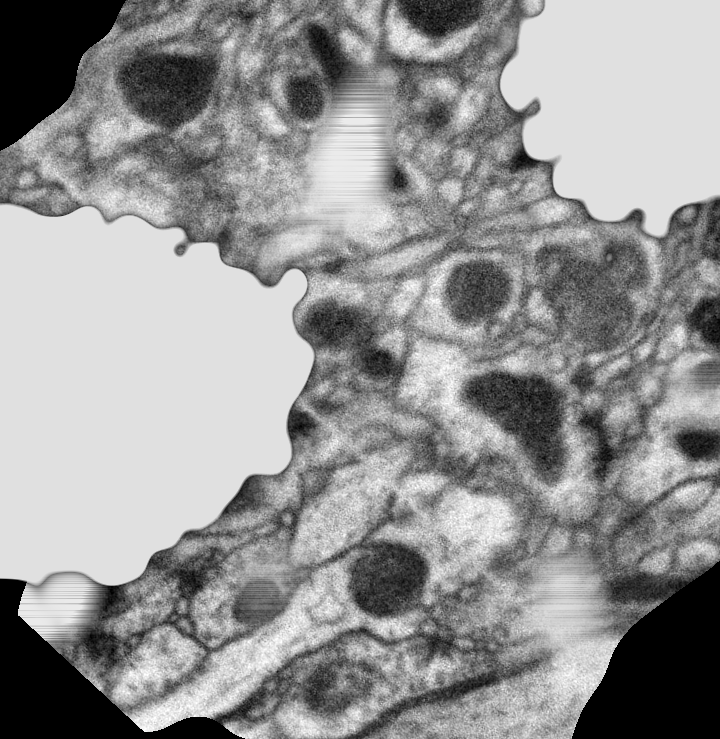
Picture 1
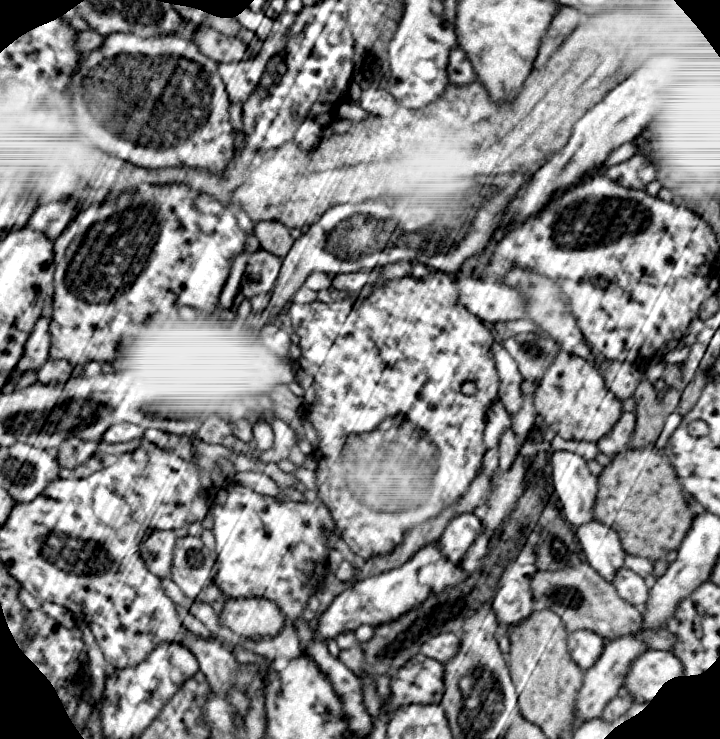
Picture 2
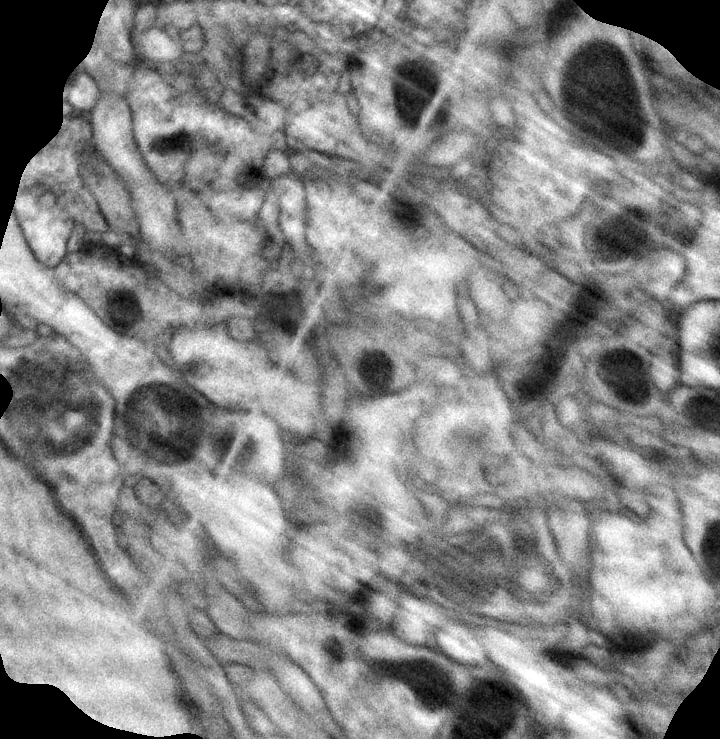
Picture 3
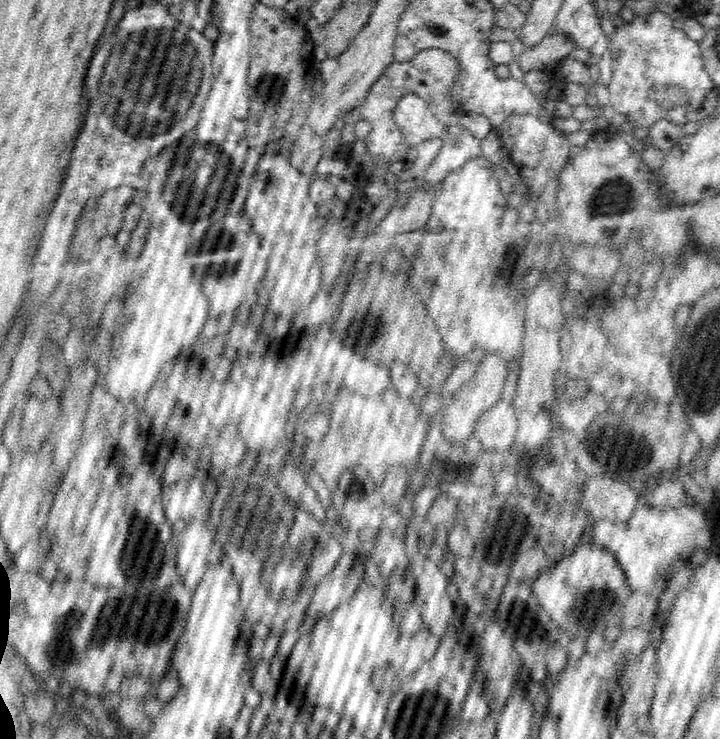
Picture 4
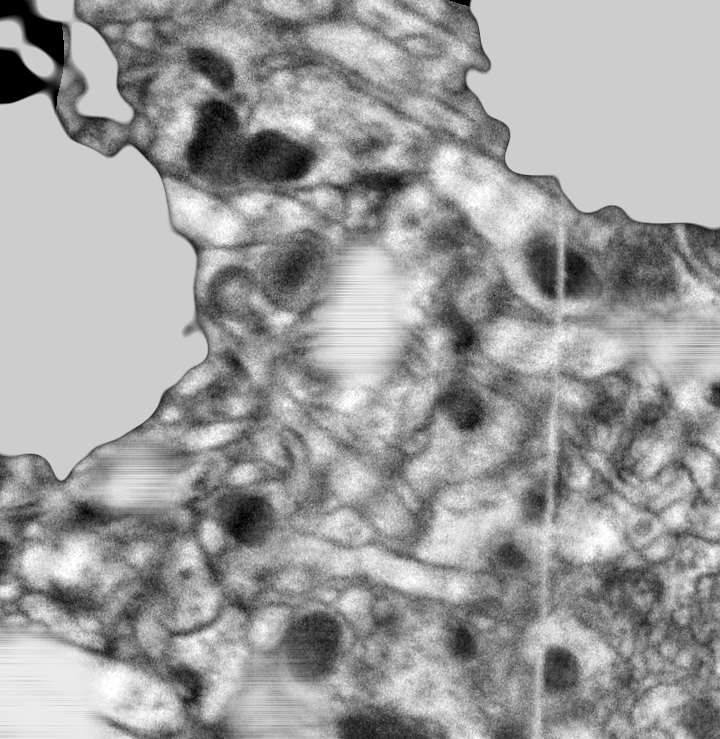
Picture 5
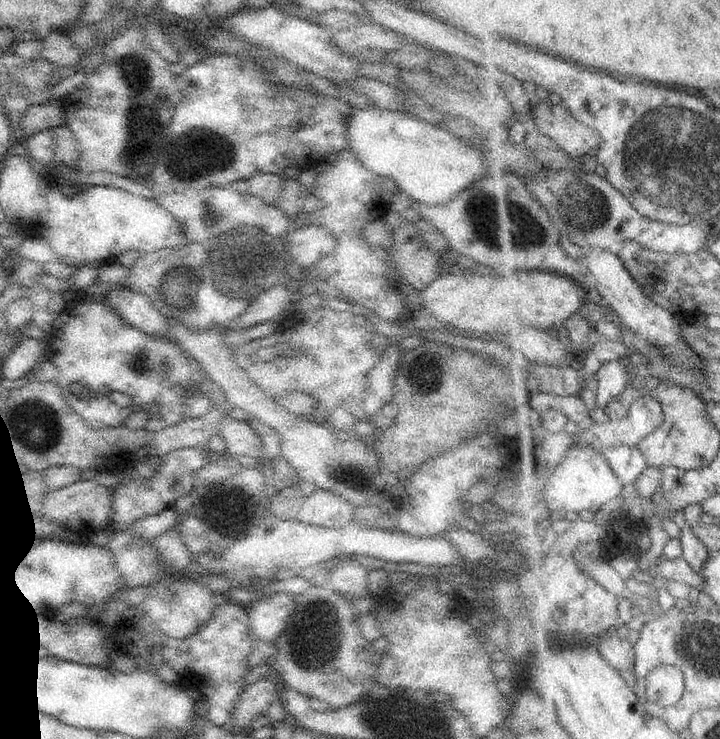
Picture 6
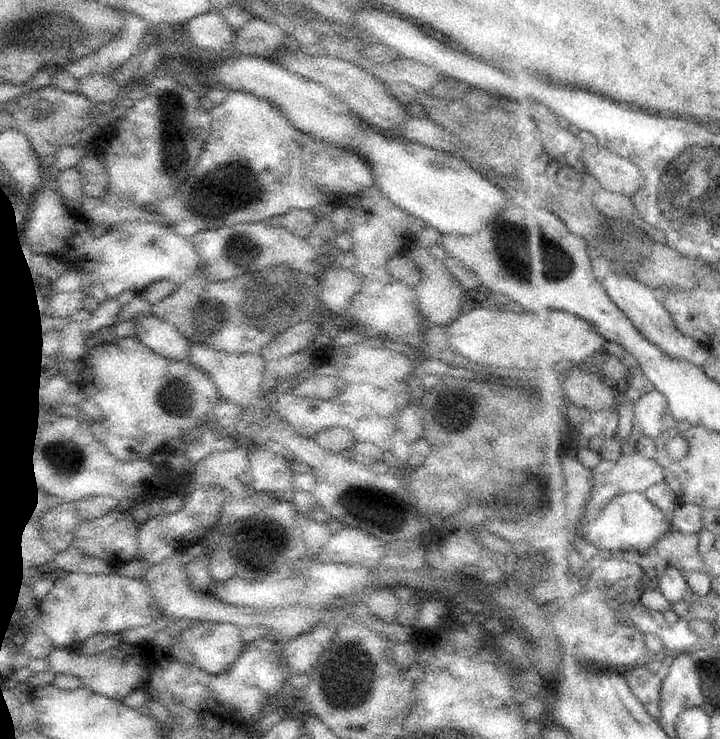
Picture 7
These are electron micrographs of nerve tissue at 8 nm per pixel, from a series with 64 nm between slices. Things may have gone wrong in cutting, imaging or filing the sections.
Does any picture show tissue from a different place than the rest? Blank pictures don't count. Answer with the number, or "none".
2

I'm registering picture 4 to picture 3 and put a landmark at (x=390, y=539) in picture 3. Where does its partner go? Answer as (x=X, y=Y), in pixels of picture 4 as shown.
(x=236, y=436)

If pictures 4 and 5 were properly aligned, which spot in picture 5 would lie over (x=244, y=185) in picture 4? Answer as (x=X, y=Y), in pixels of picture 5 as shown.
(x=628, y=310)

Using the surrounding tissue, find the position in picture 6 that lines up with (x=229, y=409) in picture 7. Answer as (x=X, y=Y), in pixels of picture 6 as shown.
(x=198, y=374)

